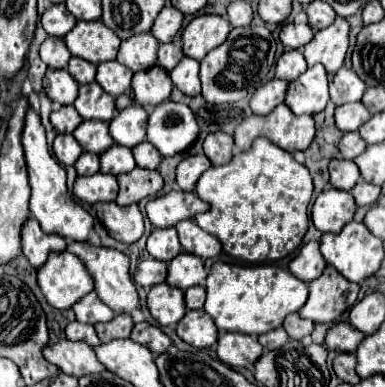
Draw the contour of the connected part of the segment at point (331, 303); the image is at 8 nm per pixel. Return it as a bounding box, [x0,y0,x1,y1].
[299,265,359,323]

